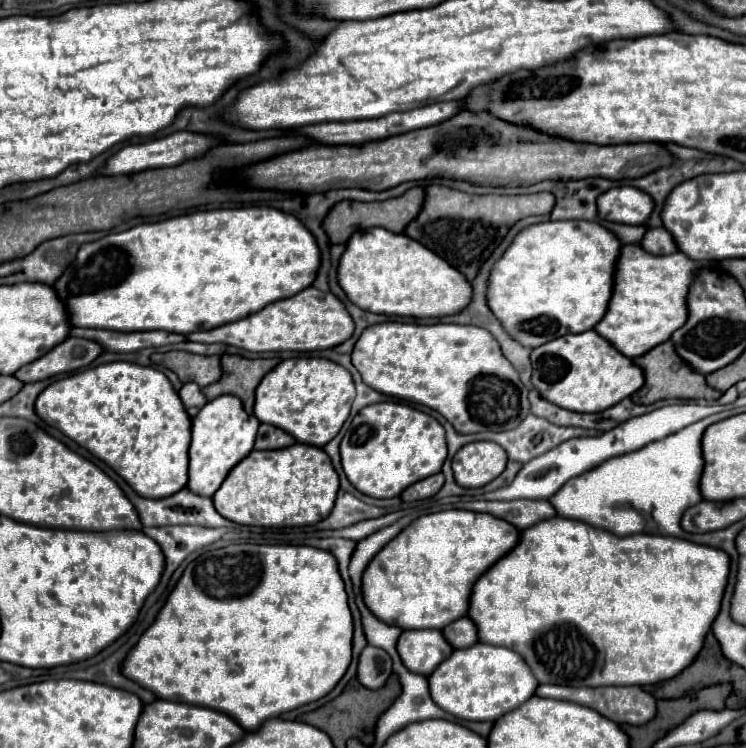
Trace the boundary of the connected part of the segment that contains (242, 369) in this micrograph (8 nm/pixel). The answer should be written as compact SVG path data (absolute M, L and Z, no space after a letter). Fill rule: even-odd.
M223 355L221 357L223 377L217 383L211 383L201 391L207 397L207 401L223 393L241 397L245 411L253 413L255 387L259 385L263 375L269 373L277 363L279 359L245 359L241 355Z

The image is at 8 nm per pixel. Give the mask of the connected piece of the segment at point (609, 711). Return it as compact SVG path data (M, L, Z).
M539 685L535 695L539 697L551 697L551 699L565 699L573 701L585 707L595 709L597 713L605 715L607 719L615 723L629 723L629 725L645 725L657 715L657 699L643 691L639 685L629 685L629 687L565 687L565 685Z

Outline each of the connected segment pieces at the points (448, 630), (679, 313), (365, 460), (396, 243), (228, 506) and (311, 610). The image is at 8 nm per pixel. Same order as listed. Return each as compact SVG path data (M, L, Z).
M461 617L461 619L453 621L453 623L449 623L447 627L443 627L443 635L453 645L453 649L471 647L471 645L475 645L479 641L477 627L469 617Z
M623 245L615 265L615 285L605 317L595 325L595 331L607 339L625 357L639 357L655 345L667 341L675 329L687 319L687 289L693 271L713 267L715 263L697 263L681 251L671 255L651 255L639 245Z
M375 403L361 409L341 441L341 465L349 483L369 497L397 497L419 479L435 475L447 457L445 429L431 415L401 403Z
M381 227L359 231L347 241L339 259L337 281L359 309L395 317L441 317L461 311L471 299L471 285L455 267L415 239Z
M295 443L285 449L275 451L251 451L241 463L237 463L219 491L213 495L215 509L229 521L241 525L257 525L257 527L301 527L323 521L337 499L339 491L339 475L331 465L327 453L313 445Z
M241 543L241 545L229 545L223 549L207 551L195 561L191 561L171 591L167 603L155 617L153 625L141 635L139 643L131 649L123 663L123 675L137 681L141 687L153 691L161 699L177 699L179 703L191 703L191 705L203 705L215 711L221 711L235 719L245 731L257 731L263 721L279 717L285 711L291 711L295 707L313 703L321 697L325 697L345 675L349 663L351 663L351 647L353 647L353 615L349 611L345 583L339 573L337 559L323 549L307 547L307 545L253 545L253 543Z

